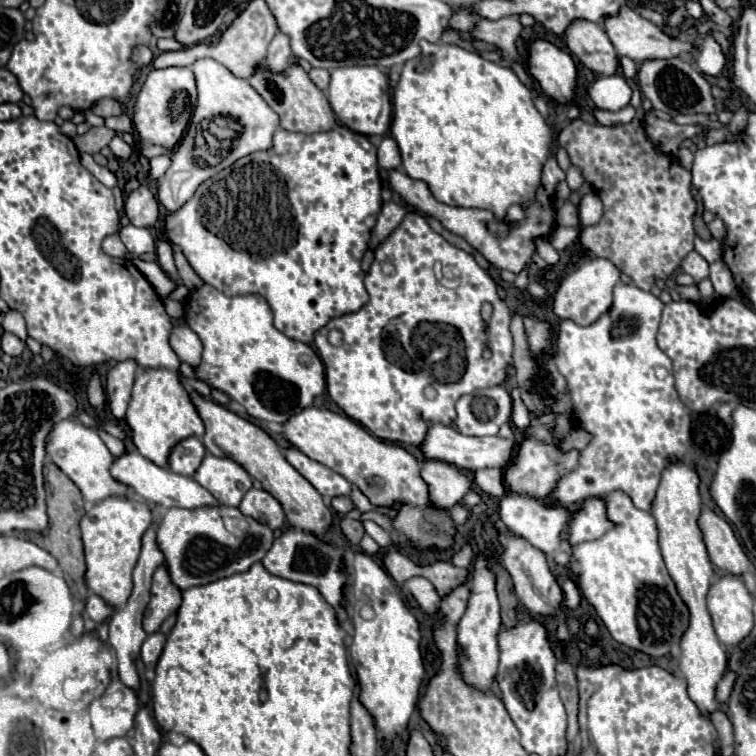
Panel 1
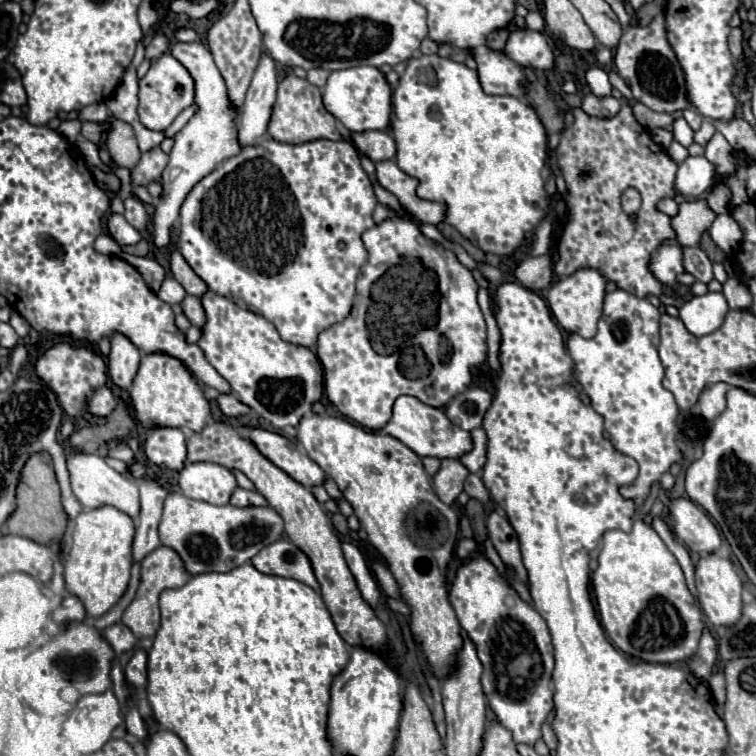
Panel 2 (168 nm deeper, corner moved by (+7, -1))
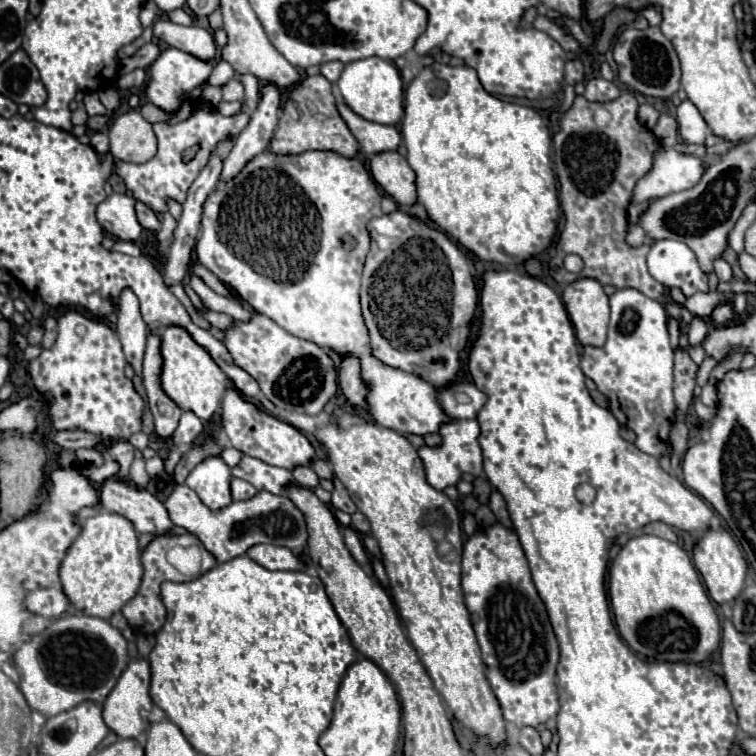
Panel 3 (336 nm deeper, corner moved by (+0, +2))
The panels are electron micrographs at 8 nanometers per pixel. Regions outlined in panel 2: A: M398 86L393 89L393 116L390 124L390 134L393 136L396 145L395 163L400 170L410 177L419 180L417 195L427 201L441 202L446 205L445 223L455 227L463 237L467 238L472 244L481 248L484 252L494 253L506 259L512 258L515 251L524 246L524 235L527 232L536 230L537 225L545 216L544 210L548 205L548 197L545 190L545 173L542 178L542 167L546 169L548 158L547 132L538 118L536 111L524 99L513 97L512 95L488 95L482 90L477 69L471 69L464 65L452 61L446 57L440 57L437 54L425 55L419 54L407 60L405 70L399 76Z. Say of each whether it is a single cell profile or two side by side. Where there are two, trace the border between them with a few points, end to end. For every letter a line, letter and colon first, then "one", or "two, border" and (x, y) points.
A: one

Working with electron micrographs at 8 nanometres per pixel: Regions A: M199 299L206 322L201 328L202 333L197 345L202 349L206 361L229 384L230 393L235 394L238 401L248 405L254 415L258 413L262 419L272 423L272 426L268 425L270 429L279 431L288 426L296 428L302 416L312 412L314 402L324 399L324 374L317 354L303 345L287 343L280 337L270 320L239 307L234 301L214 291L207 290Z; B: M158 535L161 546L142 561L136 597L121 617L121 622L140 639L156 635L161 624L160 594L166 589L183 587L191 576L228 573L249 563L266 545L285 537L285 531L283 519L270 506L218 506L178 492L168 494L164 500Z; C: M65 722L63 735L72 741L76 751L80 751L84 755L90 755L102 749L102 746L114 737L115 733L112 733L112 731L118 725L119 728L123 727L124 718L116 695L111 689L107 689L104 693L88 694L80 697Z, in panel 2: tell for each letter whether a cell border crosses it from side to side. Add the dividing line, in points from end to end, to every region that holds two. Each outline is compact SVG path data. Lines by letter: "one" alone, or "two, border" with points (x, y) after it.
A: one
B: two, border (161, 546), (165, 545), (170, 548), (179, 557), (182, 566), (190, 576)
C: one

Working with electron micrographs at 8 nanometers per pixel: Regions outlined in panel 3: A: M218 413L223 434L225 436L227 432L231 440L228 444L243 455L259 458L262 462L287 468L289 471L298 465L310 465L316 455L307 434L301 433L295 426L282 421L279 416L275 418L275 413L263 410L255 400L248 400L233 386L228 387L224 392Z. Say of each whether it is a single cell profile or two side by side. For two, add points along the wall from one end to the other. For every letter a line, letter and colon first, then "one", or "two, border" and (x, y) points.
A: one

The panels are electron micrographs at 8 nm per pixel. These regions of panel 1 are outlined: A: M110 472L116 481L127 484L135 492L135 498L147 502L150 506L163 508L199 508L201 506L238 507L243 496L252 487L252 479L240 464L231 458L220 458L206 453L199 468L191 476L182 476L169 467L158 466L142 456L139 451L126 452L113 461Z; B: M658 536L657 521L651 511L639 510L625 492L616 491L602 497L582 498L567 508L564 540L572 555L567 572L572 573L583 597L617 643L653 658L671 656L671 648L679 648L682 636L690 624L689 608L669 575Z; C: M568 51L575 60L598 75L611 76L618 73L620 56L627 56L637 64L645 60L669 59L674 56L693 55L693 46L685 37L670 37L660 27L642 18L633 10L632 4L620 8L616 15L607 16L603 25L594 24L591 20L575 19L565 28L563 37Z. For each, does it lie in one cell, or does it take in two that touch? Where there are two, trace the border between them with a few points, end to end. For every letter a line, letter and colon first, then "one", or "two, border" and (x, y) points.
A: two, border (192, 478), (202, 485), (219, 504)
B: two, border (601, 497), (604, 499), (606, 515), (615, 525), (600, 537), (582, 541), (569, 548)
C: two, border (602, 25), (610, 41), (618, 56)

